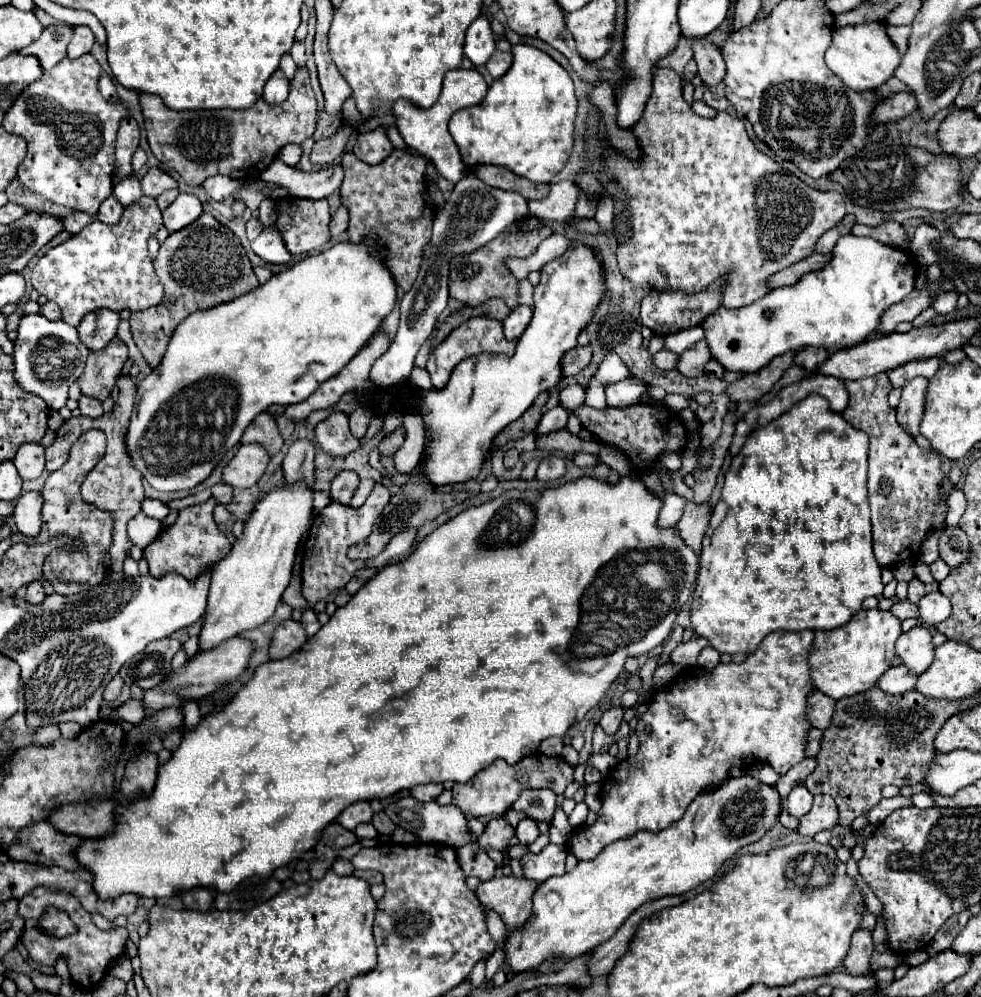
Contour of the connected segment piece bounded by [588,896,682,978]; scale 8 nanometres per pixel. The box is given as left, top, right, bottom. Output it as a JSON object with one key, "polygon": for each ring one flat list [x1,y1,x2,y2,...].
{"polygon":[[670,896,670,898,660,898,660,900,654,900,654,902,646,902,644,906,640,906,620,928,618,932,606,940,604,944,596,946,592,952,590,952,590,960,588,960,588,974,590,978,598,978,606,972,612,970,614,962,624,956,628,944,630,944,630,938,638,926,638,922,666,906,678,906,682,902,682,896]]}

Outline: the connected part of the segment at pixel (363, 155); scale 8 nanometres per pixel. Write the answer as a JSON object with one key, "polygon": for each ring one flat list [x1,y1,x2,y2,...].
{"polygon":[[374,128,370,132,360,132,358,140,354,144,354,154,360,160,364,160,366,164,382,162,386,156,390,156,392,150,394,150,394,146,386,138,382,128]]}

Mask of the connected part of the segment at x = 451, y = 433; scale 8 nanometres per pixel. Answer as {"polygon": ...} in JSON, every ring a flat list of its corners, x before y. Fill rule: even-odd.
{"polygon":[[579,242,570,244,564,256,556,258,554,262,544,264,540,272,542,272,542,274,540,274,540,282,538,282,538,286,534,288,534,316,532,316,528,328,524,330,524,334,520,336,520,340,516,342,516,354,514,354,514,356,508,358,506,354,492,354,492,356,490,356,490,354,478,354,478,356,464,358,462,362,456,364,454,374,450,376,450,380,448,380,448,384,446,384,444,388,440,388,440,390,414,390,414,392,416,392,414,408,424,416,424,426,426,426,426,428,424,428,424,432,426,432,426,438,424,438,424,452,426,452,426,458,422,458,420,464,422,464,422,474,428,478,430,484,434,484,434,486,446,486,446,484,460,484,460,482,468,482,468,480,478,478,478,474,480,474,480,470,482,470,482,464,486,462,486,456,488,456,490,450,492,450,492,440,494,440,494,436,496,436,498,432,502,432,510,422,518,420,518,418,532,406,532,402,538,398,540,392,548,392,550,388,554,388,556,384,562,382,562,378,564,378,564,376,562,376,562,356,564,356,568,350,572,350,572,348,578,346,578,340,576,340,576,338,578,338,580,332,592,322,592,316,596,314,596,308,600,306,600,302,602,302,602,298,604,298,604,294,606,294,606,272,604,272,602,262,596,260,592,248]]}

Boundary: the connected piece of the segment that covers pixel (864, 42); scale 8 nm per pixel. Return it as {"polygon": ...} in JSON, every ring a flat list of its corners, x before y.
{"polygon":[[864,22,856,26,834,28,832,44,826,50,826,64,836,76,844,80,848,88,864,92,882,86,894,74,900,64,900,54,886,34,886,22]]}

